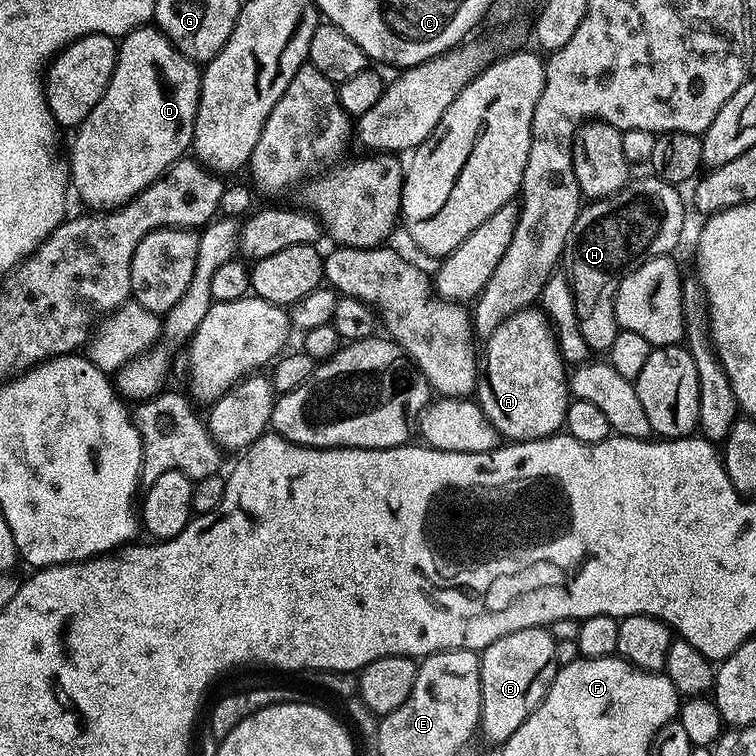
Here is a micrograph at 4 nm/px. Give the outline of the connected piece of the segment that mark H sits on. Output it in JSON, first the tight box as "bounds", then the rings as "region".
{"bounds":[562,174,686,354],"region":[[[647,174],[641,180],[633,179],[627,186],[620,192],[615,192],[612,196],[607,196],[601,200],[594,200],[585,203],[581,207],[578,218],[574,222],[574,226],[568,232],[568,247],[565,248],[562,257],[563,263],[568,263],[568,269],[566,269],[566,275],[568,277],[568,285],[572,288],[574,294],[574,306],[576,307],[576,313],[578,314],[578,330],[582,330],[582,338],[586,338],[586,346],[593,353],[604,354],[607,353],[610,346],[614,346],[614,338],[622,331],[620,323],[616,321],[616,291],[618,286],[622,282],[622,278],[626,278],[626,274],[630,274],[638,266],[642,266],[642,262],[646,262],[650,258],[658,258],[659,256],[666,256],[675,253],[677,250],[676,243],[680,240],[680,235],[684,232],[684,204],[686,208],[686,200],[679,196],[677,185],[667,184],[664,180],[661,180],[659,176],[655,174]]]}

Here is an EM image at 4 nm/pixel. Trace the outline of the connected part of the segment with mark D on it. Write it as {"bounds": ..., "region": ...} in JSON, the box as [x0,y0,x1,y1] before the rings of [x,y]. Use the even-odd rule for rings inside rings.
{"bounds":[70,26,201,210],"region":[[[145,26],[142,28],[132,28],[119,41],[116,50],[116,65],[114,66],[114,74],[110,78],[110,82],[106,86],[106,94],[102,94],[102,98],[98,98],[98,106],[94,106],[94,110],[90,110],[90,114],[75,129],[76,137],[72,140],[72,160],[70,156],[70,184],[80,195],[80,200],[84,204],[89,204],[92,210],[111,210],[121,208],[124,204],[130,203],[135,196],[142,190],[146,190],[159,178],[159,176],[168,171],[168,167],[175,160],[181,159],[191,149],[192,135],[194,134],[194,122],[198,114],[198,98],[200,97],[200,73],[201,65],[195,60],[186,58],[186,54],[182,54],[175,46],[167,40],[163,32],[155,26]]]}

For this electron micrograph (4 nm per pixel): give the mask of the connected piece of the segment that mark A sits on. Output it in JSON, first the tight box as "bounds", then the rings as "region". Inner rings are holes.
{"bounds":[475,306,570,442],"region":[[[529,306],[521,308],[520,311],[513,314],[510,318],[506,318],[506,322],[502,322],[502,326],[498,326],[498,330],[494,330],[486,337],[485,348],[482,348],[482,371],[479,373],[476,382],[475,399],[478,401],[484,417],[494,426],[494,430],[500,433],[501,437],[508,442],[519,442],[521,440],[541,440],[547,436],[557,435],[564,428],[564,419],[566,418],[566,410],[570,403],[570,393],[568,391],[569,369],[564,363],[564,359],[560,357],[560,347],[556,341],[556,333],[552,331],[552,326],[548,322],[547,316],[539,307]]]}

